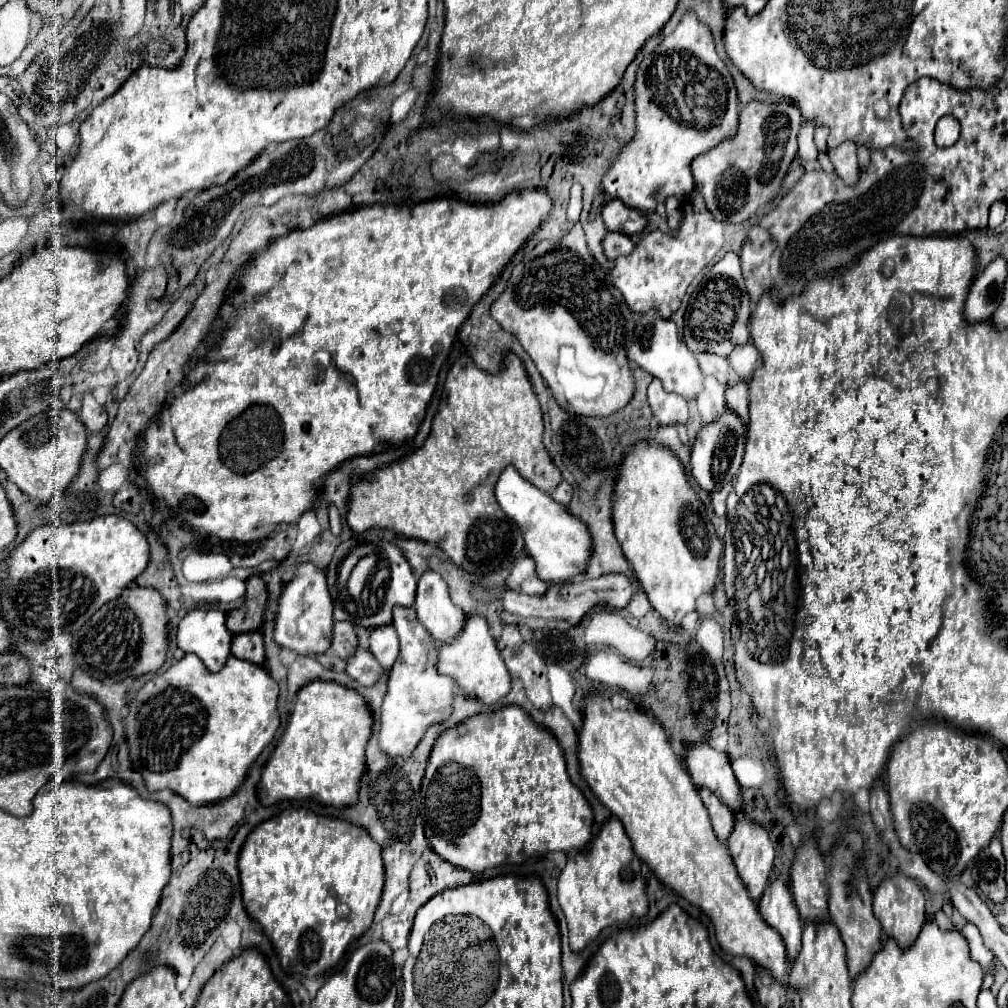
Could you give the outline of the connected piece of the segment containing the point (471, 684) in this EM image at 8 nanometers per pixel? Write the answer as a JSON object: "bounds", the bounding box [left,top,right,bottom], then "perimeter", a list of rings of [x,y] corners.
{"bounds":[438,615,512,705],"perimeter":[[[468,615],[468,621],[464,623],[464,633],[452,645],[440,645],[438,669],[444,675],[456,677],[458,685],[468,697],[478,699],[486,705],[496,703],[498,699],[508,695],[512,687],[512,677],[496,647],[496,639],[490,633],[490,627],[482,615]]]}

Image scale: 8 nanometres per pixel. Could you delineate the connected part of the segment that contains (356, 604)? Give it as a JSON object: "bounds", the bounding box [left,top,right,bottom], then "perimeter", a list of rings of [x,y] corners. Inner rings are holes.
{"bounds":[326,535,416,627],"perimeter":[[[368,535],[368,543],[360,543],[356,539],[350,539],[350,541],[344,541],[328,569],[326,569],[326,579],[328,579],[328,587],[330,587],[330,593],[332,593],[332,603],[334,603],[334,619],[336,621],[352,621],[354,625],[362,625],[362,627],[380,627],[380,625],[390,625],[392,623],[392,609],[396,605],[402,605],[402,607],[412,607],[414,605],[414,599],[416,599],[416,577],[414,577],[414,571],[410,567],[410,563],[406,561],[406,557],[402,555],[402,551],[388,543],[388,541],[382,541],[378,539],[376,535]],[[366,555],[372,557],[374,565],[372,565],[372,571],[370,575],[366,577],[366,583],[362,587],[362,597],[356,599],[354,593],[350,591],[350,577],[352,577],[352,571],[354,567],[360,563],[360,559],[364,559]]]}

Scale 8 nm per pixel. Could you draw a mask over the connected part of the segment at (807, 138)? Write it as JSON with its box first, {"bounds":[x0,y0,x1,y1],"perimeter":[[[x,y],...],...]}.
{"bounds":[798,123,818,161],"perimeter":[[[802,123],[802,129],[798,133],[798,155],[804,161],[816,161],[818,149],[814,147],[814,125]]]}

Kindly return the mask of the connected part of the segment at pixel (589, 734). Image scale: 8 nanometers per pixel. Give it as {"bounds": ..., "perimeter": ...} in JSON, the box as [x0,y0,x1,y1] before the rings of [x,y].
{"bounds":[578,695,790,987],"perimeter":[[[590,695],[586,697],[578,741],[582,777],[594,795],[622,821],[636,857],[648,863],[664,885],[710,917],[716,939],[726,953],[752,959],[790,987],[784,941],[766,927],[756,903],[748,897],[728,847],[716,841],[698,789],[672,751],[656,717],[650,711],[614,709],[600,695]]]}

